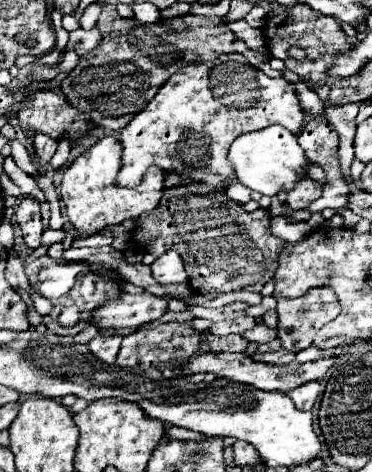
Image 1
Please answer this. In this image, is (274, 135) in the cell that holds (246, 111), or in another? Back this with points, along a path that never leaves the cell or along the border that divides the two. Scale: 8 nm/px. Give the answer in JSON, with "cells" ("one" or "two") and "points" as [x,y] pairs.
{"cells":"two","points":[[230,150],[232,143],[243,134],[264,130],[272,125],[284,126],[290,133],[294,134],[294,137],[298,137]]}

